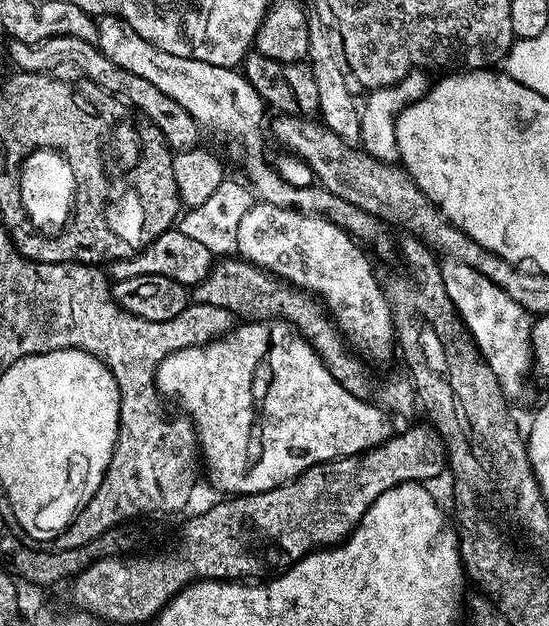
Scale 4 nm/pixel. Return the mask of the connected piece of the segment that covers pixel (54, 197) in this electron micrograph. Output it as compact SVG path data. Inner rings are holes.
M38 147L22 158L21 171L17 173L17 197L19 205L26 211L30 224L44 236L56 236L64 230L65 225L72 216L75 183L72 167L65 155L56 149Z

